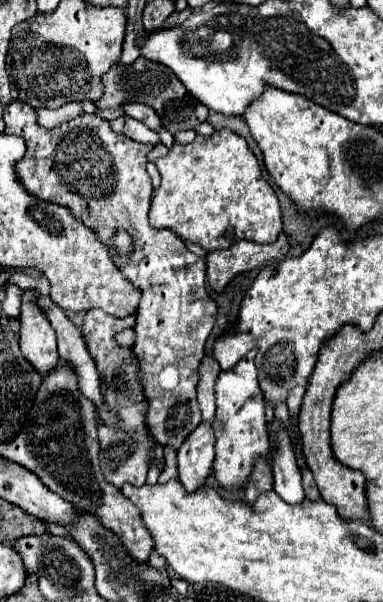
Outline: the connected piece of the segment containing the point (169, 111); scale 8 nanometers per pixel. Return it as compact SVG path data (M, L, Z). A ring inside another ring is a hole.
M143 56L137 58L137 62L133 62L129 66L121 66L121 62L113 64L109 68L109 72L105 72L105 76L101 76L101 84L103 84L103 96L99 100L95 100L95 106L99 110L123 108L125 102L147 104L157 112L157 116L161 118L161 122L167 130L171 130L171 118L173 118L173 134L179 130L195 130L197 124L205 122L207 112L209 112L207 106L197 102L197 98L193 98L185 90L185 86L179 82L179 78L169 68L165 68L163 64L149 62Z

